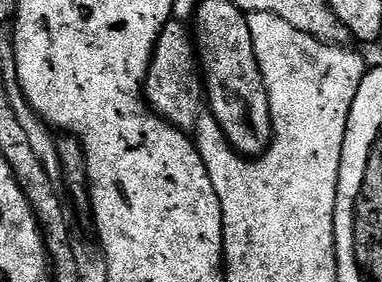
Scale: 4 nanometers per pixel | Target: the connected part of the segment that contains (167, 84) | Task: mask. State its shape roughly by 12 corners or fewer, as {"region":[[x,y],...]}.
{"region":[[166,24],[145,99],[174,128],[194,129],[205,108],[195,42]]}

